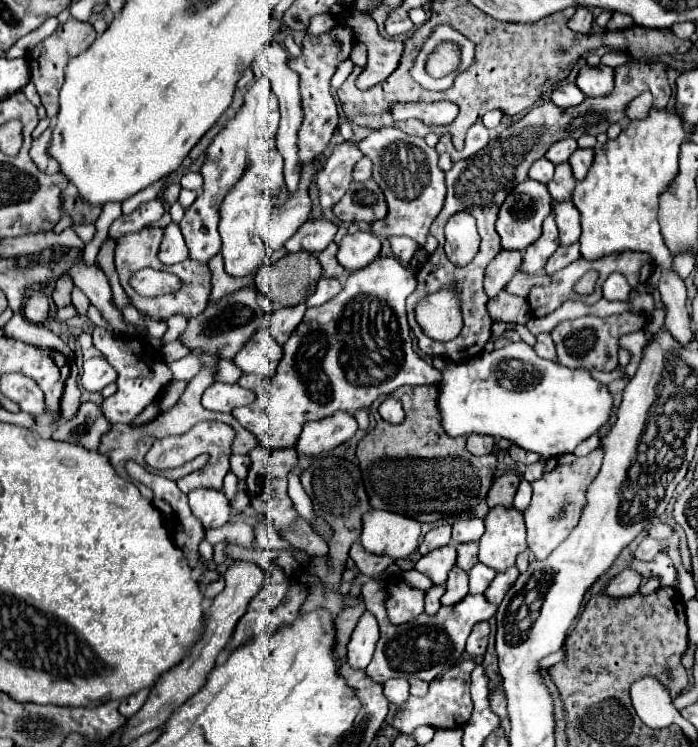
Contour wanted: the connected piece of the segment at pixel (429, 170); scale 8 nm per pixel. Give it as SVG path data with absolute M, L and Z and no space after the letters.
M381 127L371 131L359 149L373 161L373 177L385 193L389 215L373 223L373 233L379 237L407 235L419 245L425 243L433 219L439 215L445 199L445 173L437 165L437 151L421 137L411 137L397 127Z

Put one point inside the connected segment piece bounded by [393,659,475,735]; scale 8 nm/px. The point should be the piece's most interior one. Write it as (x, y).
(447, 704)

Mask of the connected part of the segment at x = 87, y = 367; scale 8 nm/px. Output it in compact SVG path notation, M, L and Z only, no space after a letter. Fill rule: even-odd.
M93 357L83 363L83 375L81 375L81 385L85 391L95 393L107 387L117 379L117 371L109 365L107 359L103 357Z

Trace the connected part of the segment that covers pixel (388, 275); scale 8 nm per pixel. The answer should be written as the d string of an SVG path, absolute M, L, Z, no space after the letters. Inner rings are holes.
M379 257L365 269L351 273L339 295L321 307L307 309L301 325L287 345L283 345L285 353L277 367L277 375L273 379L257 381L257 399L247 407L237 407L233 411L235 419L251 429L259 439L259 445L265 445L267 451L275 451L297 443L305 419L317 421L337 411L355 415L357 409L369 409L381 393L391 393L401 385L437 385L441 373L425 363L411 347L411 329L405 315L405 299L411 291L415 291L415 273L409 267L403 267L395 257Z

